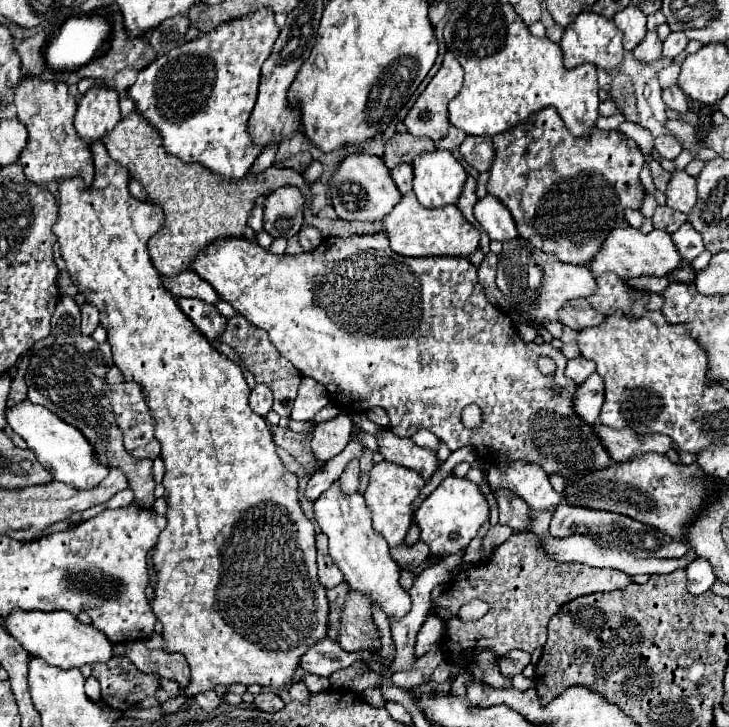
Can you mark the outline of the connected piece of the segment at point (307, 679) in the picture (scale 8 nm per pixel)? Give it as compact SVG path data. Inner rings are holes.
M305 673L303 675L303 683L305 683L305 687L311 691L311 693L321 693L321 691L327 691L329 689L329 679L325 679L325 677L317 677L317 675L313 675L313 673Z

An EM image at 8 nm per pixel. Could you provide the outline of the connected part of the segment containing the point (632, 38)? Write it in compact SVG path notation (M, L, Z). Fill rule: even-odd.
M635 5L625 7L623 11L613 15L613 21L617 23L617 27L623 31L623 47L625 51L633 51L635 45L645 37L647 27L645 27L645 15L641 13L641 9L637 9Z

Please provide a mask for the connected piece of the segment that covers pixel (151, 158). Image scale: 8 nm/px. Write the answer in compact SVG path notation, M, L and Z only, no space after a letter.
M133 109L127 117L123 117L113 131L109 131L103 137L103 143L109 151L109 155L119 163L125 165L131 173L131 177L141 179L149 193L149 201L159 203L165 215L163 227L149 239L149 257L155 265L155 269L165 275L173 277L173 273L181 273L191 267L191 261L205 251L209 243L213 243L217 237L225 235L243 235L243 229L247 225L247 217L255 205L257 195L267 195L283 185L295 185L305 195L305 219L309 225L317 227L325 237L351 237L351 235L373 235L383 231L383 225L377 223L349 223L343 219L329 221L329 219L317 219L311 209L311 193L305 185L303 177L295 169L279 169L269 167L259 173L245 175L243 179L225 179L221 175L211 173L201 163L185 163L173 155L169 155L161 145L161 135L155 127L147 123L147 119Z

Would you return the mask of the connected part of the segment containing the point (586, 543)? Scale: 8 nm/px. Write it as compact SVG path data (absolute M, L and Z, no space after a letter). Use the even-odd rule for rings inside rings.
M531 509L529 511L529 519L531 519L531 529L537 537L539 537L539 547L545 551L545 555L549 555L553 561L561 561L561 563L585 563L585 565L591 565L591 567L609 567L609 569L627 569L629 575L637 575L637 573L671 573L675 569L685 569L697 555L687 555L683 559L637 559L637 557L631 557L629 553L625 551L619 551L619 549L607 549L607 547L601 547L597 545L595 541L591 541L589 537L587 539L581 539L581 537L565 537L565 539L559 539L559 537L553 537L549 533L549 521L553 517L553 509L543 509L543 511L535 511Z

